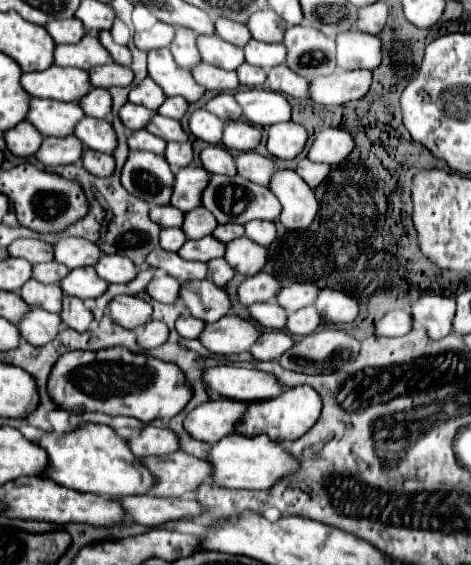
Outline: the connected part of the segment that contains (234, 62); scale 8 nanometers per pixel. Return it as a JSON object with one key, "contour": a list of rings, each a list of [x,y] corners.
{"contour":[[[199,35],[197,37],[197,49],[201,53],[201,59],[209,65],[217,65],[221,69],[233,71],[237,69],[245,59],[243,59],[243,49],[223,41],[217,35]]]}

